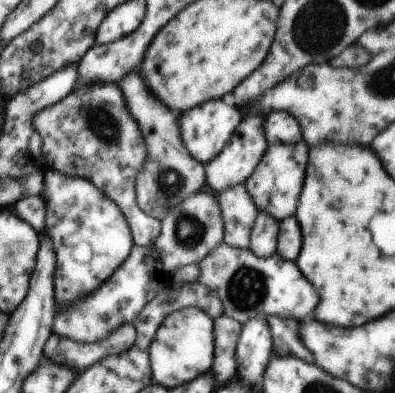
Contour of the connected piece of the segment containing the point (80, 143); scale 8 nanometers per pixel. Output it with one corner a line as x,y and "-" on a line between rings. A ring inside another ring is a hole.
103,82
75,88
60,102
42,109
34,117
33,123
42,137
42,153
46,157
48,169
66,176
87,178
89,182
93,182
125,215
134,245
153,247
160,235
161,222
146,215
136,200
136,179
146,160
145,140
141,137
135,118
129,113
119,85

